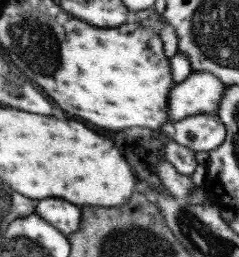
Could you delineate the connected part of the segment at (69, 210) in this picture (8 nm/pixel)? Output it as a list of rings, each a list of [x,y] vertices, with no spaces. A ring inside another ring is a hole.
[[[58,198],[40,200],[36,204],[34,212],[66,236],[70,232],[76,232],[80,226],[80,210],[76,206],[72,206],[70,202],[64,202]]]

